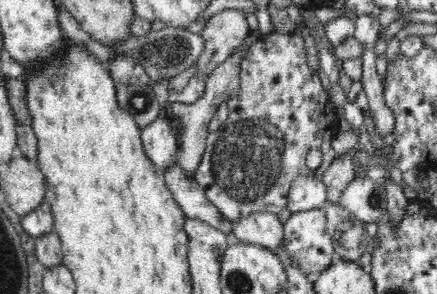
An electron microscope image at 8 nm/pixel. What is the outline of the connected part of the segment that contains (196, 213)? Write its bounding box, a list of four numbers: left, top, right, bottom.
[163,164,234,241]

